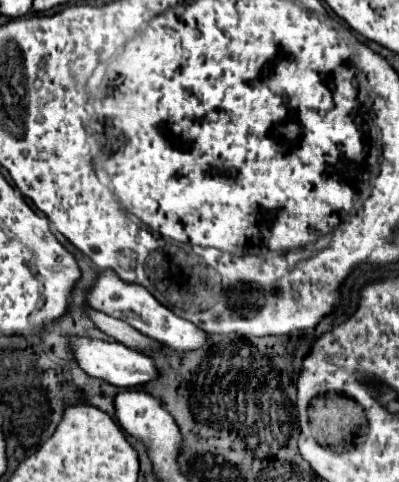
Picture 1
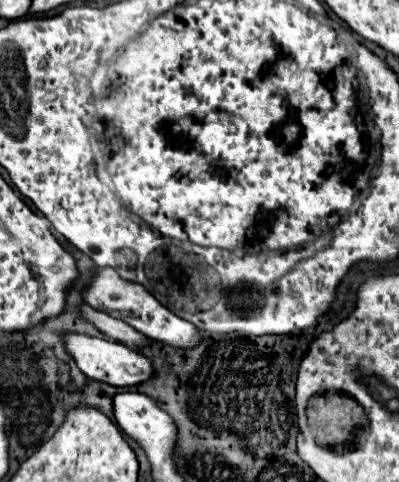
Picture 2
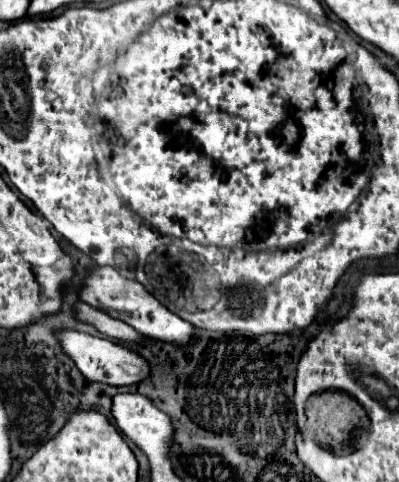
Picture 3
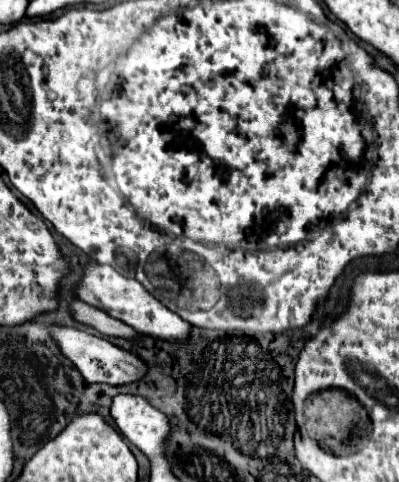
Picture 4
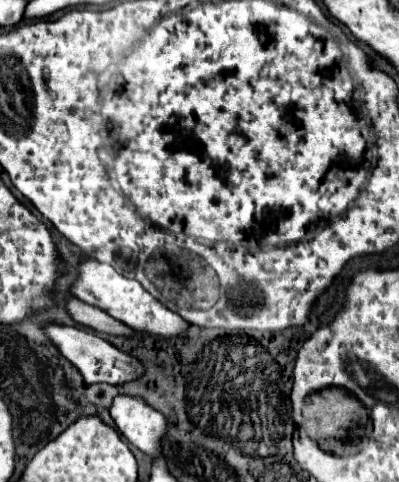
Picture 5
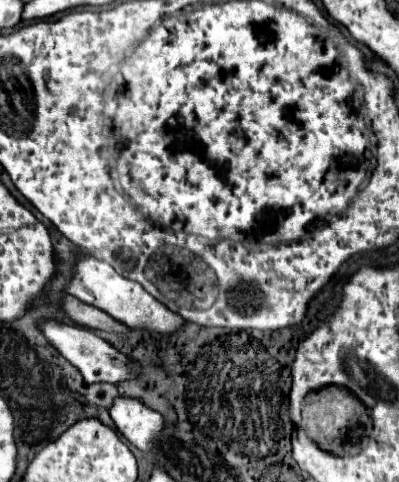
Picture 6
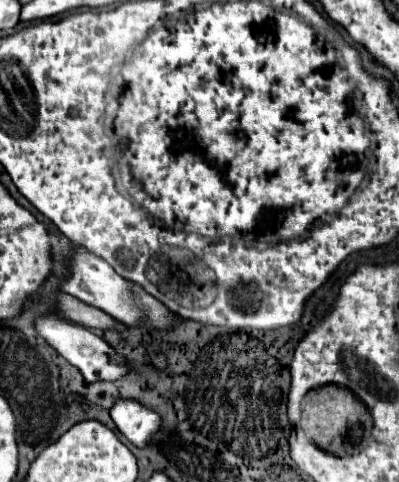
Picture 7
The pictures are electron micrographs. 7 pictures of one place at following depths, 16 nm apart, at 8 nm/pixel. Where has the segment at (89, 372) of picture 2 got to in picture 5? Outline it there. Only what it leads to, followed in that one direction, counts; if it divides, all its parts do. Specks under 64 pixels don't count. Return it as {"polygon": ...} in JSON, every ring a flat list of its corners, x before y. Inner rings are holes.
{"polygon":[[50,324,46,332,48,332,48,338,58,346,62,356,68,358,80,370,80,374,88,384,94,384,94,382,124,384,124,382,138,380,144,374,144,364,138,358,134,358,128,352,122,352,120,348,116,348,114,344,110,344,108,340,96,334,90,334,74,326,60,326,60,324]]}

